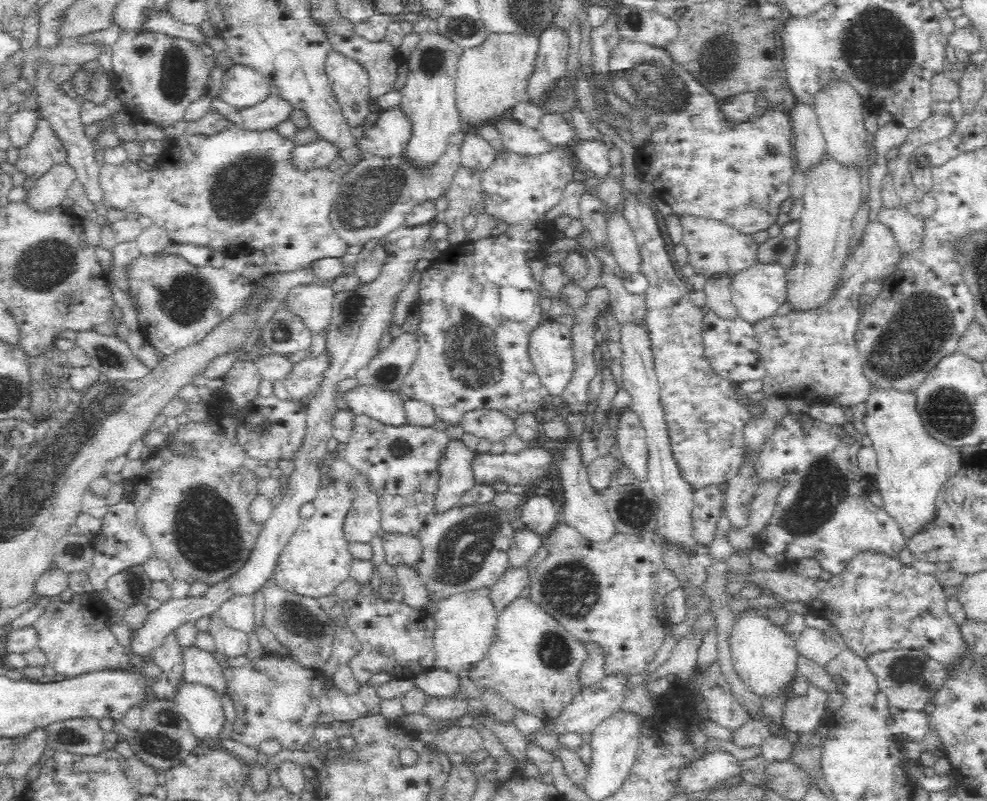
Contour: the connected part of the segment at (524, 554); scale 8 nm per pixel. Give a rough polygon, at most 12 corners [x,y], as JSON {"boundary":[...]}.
{"boundary":[[513,529],[511,566],[524,566],[543,545],[544,533]]}

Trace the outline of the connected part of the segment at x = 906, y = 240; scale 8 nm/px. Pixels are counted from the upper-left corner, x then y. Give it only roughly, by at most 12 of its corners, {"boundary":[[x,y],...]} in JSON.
{"boundary":[[906,204],[883,205],[876,222],[891,231],[902,252],[918,249],[923,219]]}

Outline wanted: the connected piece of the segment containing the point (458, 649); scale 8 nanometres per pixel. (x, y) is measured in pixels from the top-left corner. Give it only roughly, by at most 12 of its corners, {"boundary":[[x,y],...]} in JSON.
{"boundary":[[493,584],[432,606],[435,666],[463,674],[497,623]]}

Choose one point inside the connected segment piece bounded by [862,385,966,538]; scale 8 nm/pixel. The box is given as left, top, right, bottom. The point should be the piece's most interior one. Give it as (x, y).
(912, 466)

